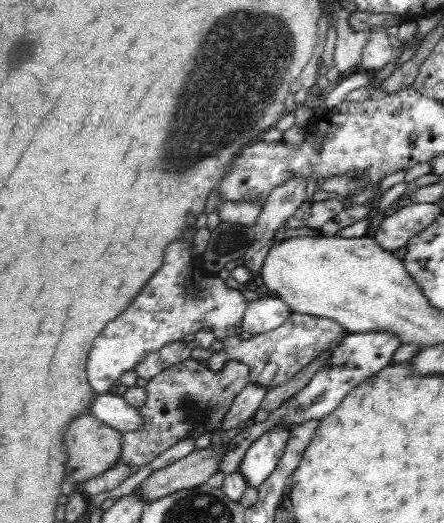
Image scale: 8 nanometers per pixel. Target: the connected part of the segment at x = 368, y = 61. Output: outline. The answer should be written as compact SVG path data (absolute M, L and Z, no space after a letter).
M376 27L367 40L359 67L374 71L382 70L391 60L393 60L393 48L385 28Z

